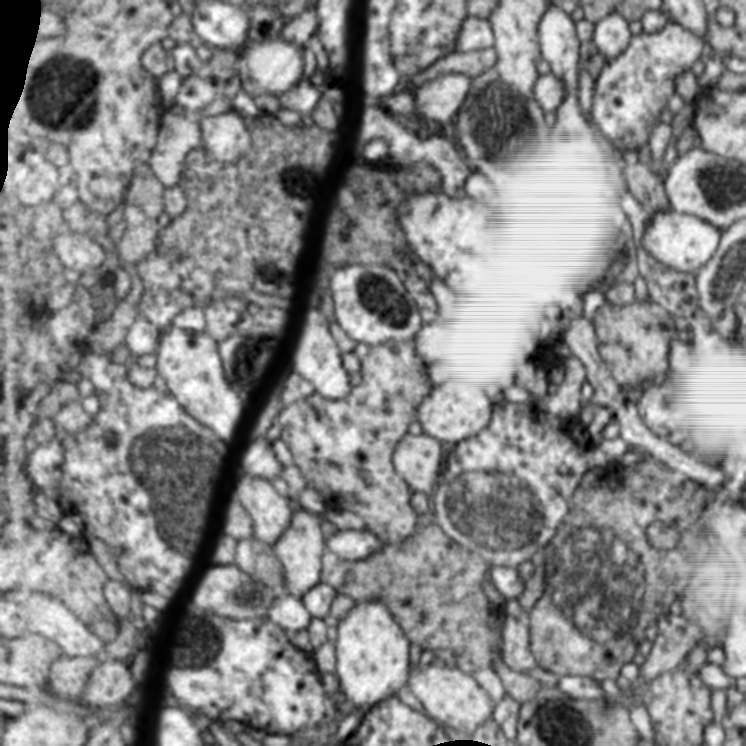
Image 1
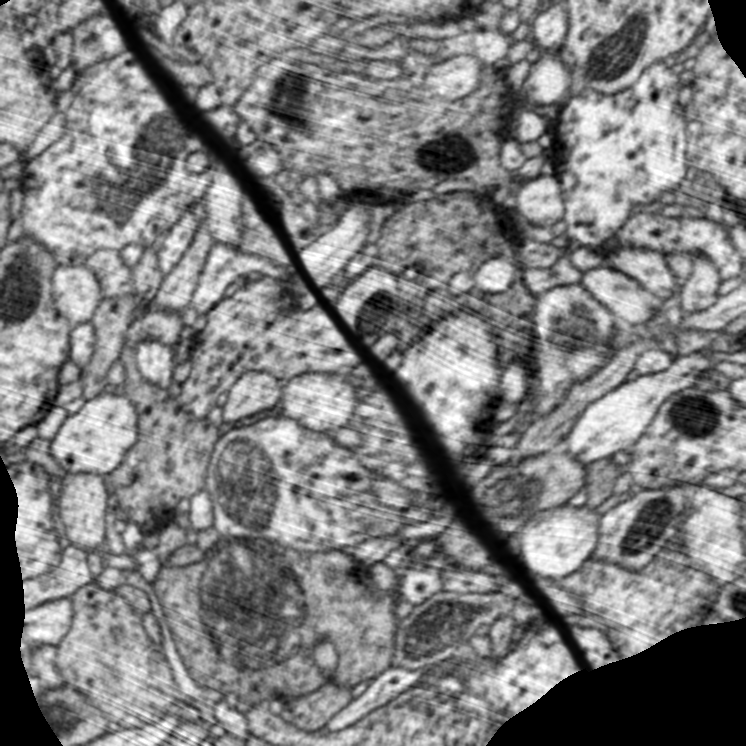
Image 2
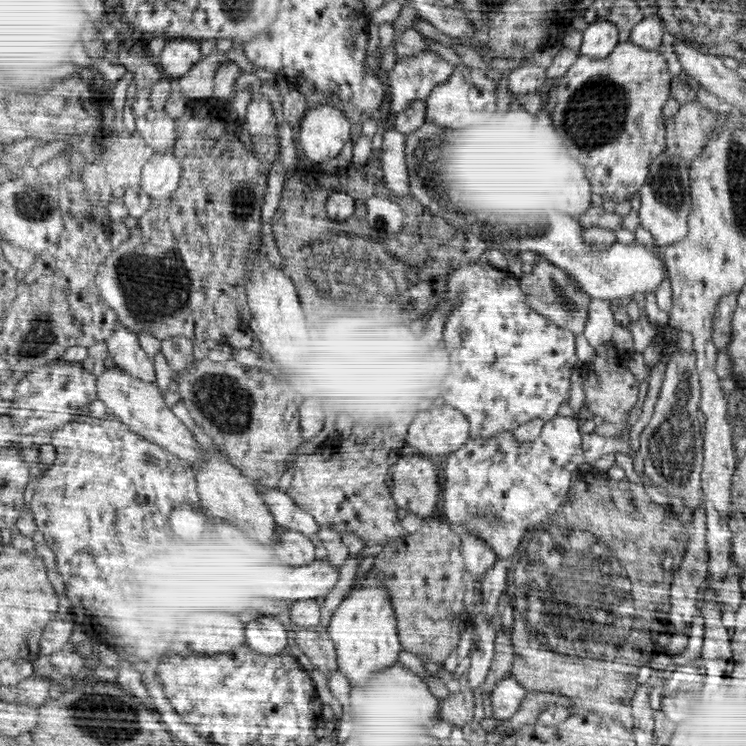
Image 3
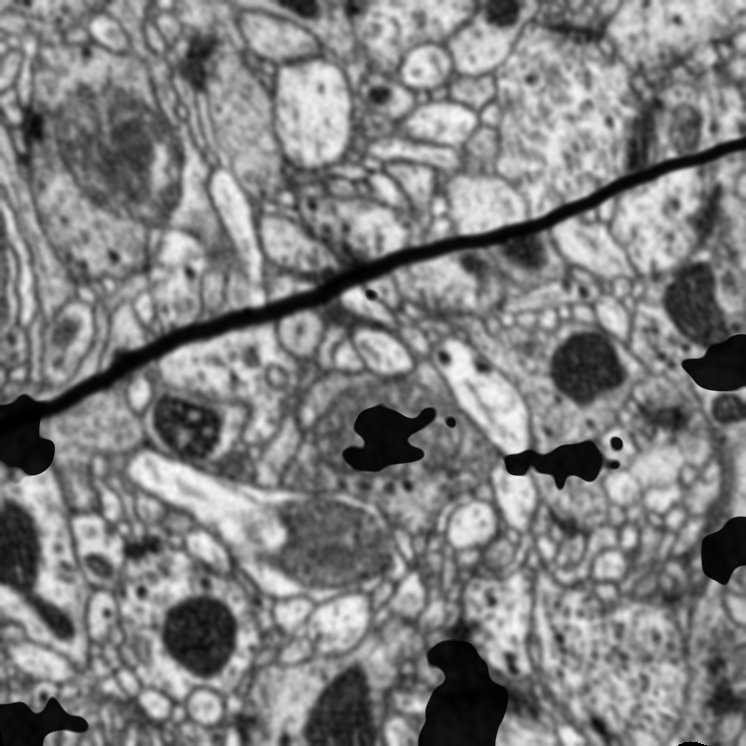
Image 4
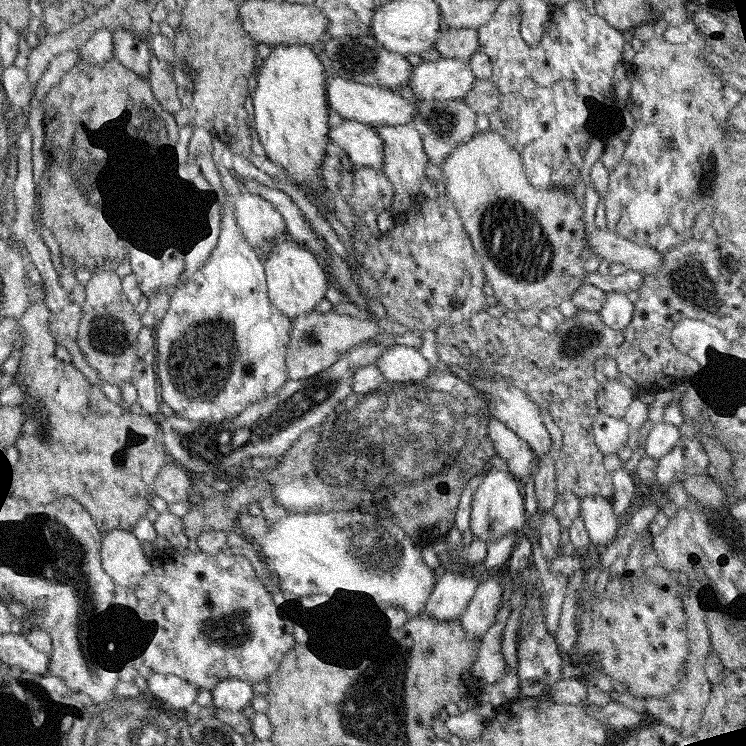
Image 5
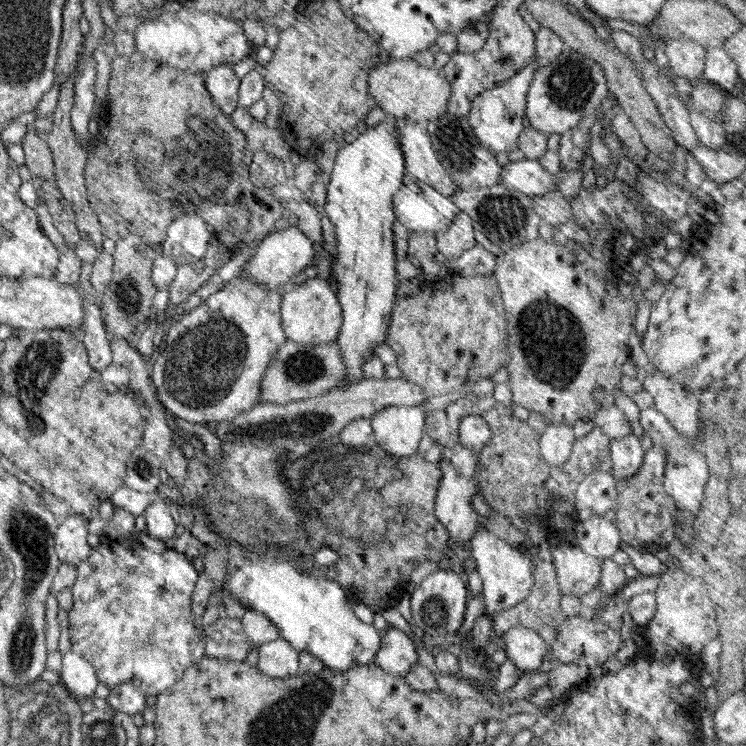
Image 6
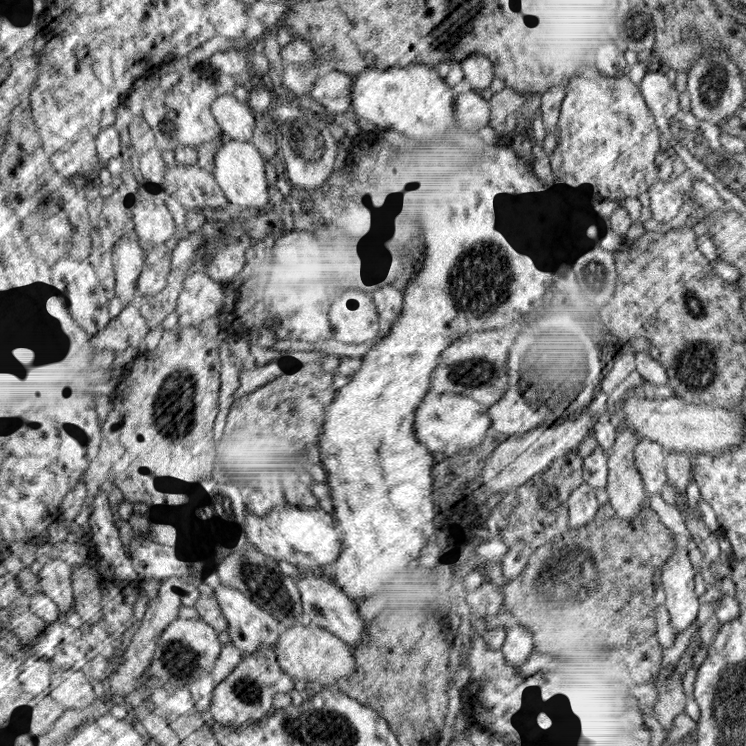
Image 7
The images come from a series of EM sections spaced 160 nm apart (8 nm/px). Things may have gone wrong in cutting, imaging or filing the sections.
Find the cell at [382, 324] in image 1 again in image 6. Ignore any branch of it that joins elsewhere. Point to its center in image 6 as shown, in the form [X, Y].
[397, 429]

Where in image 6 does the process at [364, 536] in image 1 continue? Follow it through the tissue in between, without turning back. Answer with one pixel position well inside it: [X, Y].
[525, 175]

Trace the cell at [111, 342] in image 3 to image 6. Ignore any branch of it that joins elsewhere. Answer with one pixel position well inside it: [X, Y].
[625, 452]

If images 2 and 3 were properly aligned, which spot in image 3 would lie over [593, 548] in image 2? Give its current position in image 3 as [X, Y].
[669, 243]

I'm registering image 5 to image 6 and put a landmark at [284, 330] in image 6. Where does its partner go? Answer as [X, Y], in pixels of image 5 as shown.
[271, 308]

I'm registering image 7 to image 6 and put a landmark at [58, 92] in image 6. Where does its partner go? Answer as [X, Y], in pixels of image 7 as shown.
[700, 647]

